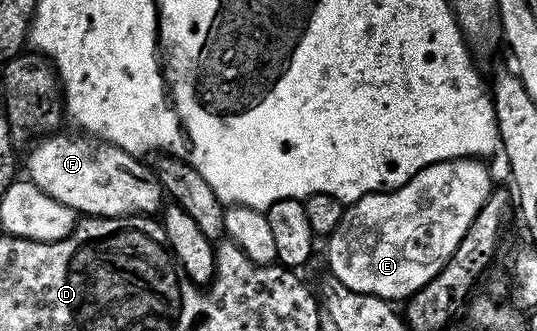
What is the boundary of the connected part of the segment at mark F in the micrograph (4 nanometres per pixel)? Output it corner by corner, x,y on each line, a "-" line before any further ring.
50,134
44,138
38,139
37,144
29,152
29,157
23,160
23,172
35,186
39,186
39,190
43,190
51,198
55,198
57,202
63,202
63,206
72,208
78,214
84,214
86,217
90,216
147,216
150,214
157,214
162,211
163,203
161,204
161,196
163,200
163,189
159,178
153,173
152,167
148,163
144,164
144,159
138,158
134,153
125,152
121,148
108,142
102,142
96,138
90,138
85,134
76,134
77,136
61,136
62,134

